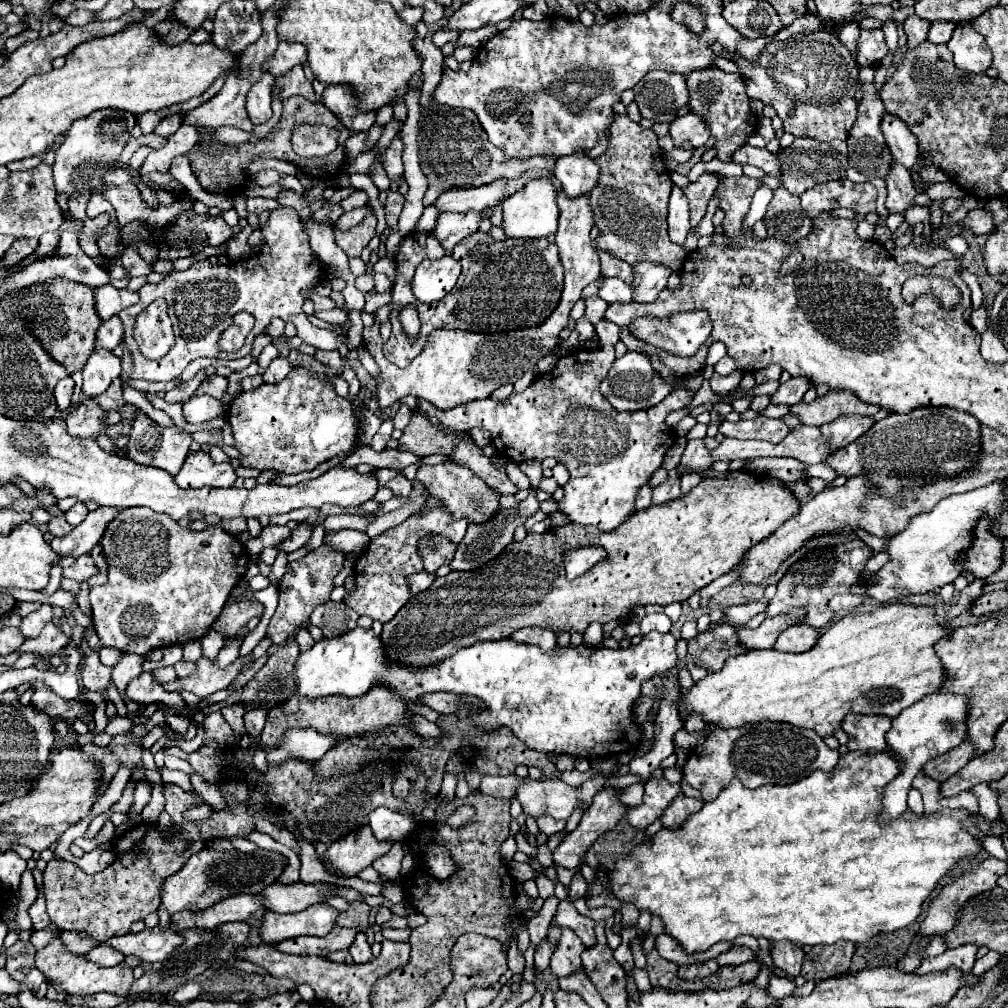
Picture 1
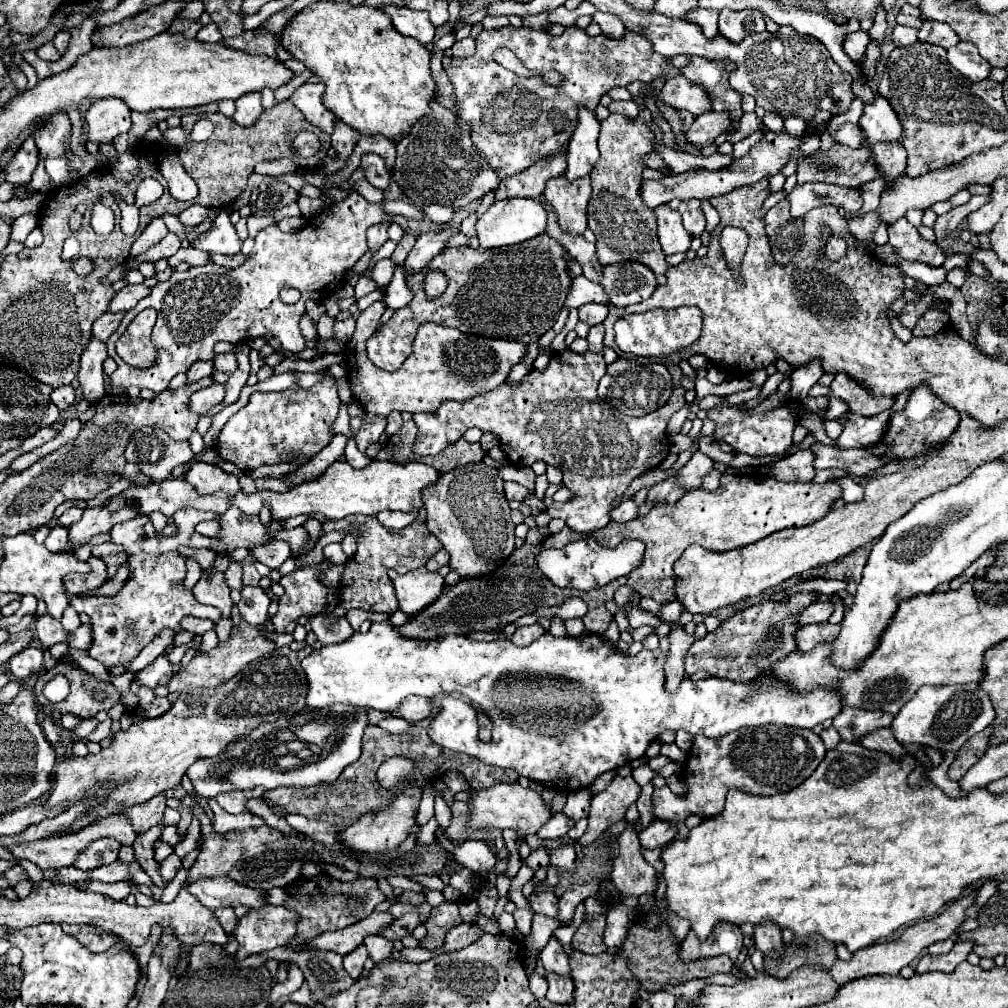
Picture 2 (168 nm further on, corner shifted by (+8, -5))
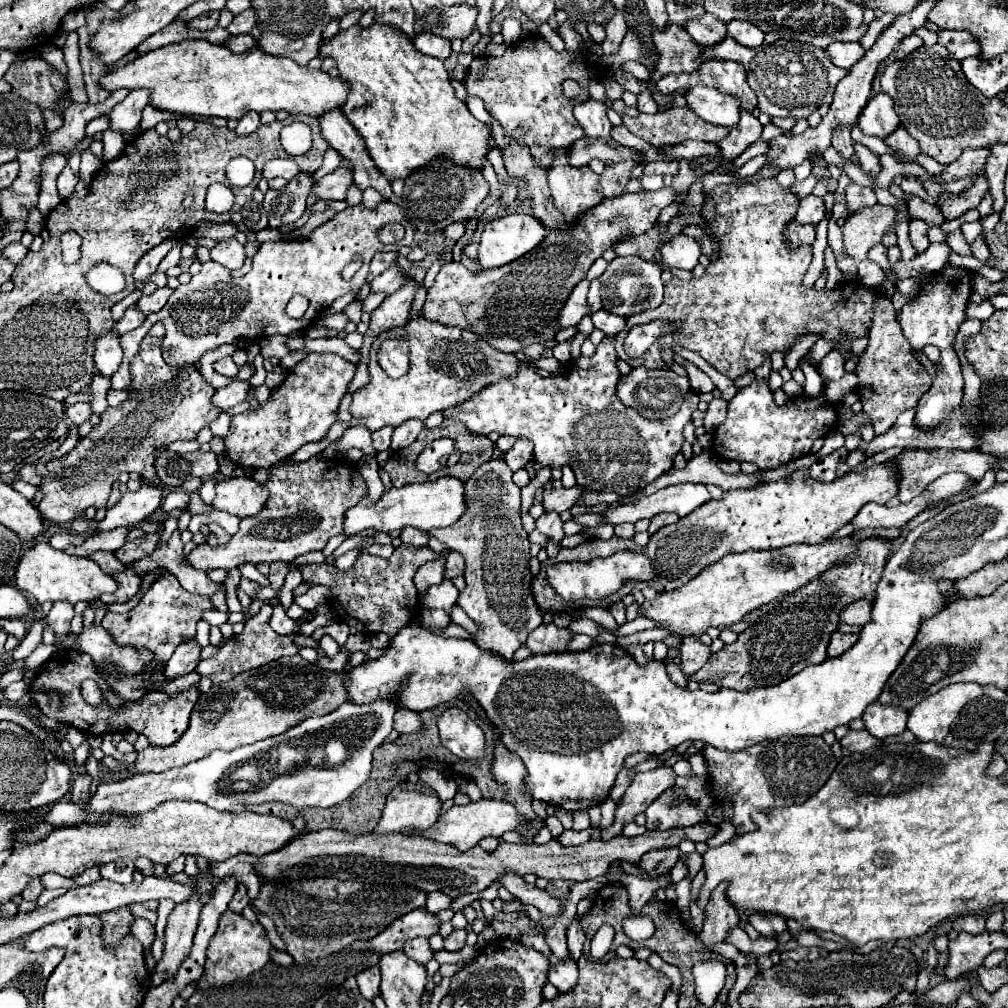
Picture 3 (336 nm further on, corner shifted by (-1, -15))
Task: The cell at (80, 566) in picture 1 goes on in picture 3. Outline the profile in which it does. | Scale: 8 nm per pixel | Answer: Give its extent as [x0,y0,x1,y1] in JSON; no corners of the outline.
[101,569,141,603]

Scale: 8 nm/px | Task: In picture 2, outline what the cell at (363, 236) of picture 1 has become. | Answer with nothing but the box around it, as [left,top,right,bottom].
[106,191,390,395]

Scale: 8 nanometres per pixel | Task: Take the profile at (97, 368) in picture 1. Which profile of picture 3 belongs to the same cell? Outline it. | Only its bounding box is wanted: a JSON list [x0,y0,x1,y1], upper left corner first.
[93,329,123,377]

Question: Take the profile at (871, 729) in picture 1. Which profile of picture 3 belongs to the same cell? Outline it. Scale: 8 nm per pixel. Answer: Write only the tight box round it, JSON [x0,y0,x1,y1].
[863,701,907,737]

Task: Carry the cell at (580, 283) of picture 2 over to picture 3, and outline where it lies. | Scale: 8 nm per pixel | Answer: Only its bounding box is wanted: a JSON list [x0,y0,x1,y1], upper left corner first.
[559,279,589,329]

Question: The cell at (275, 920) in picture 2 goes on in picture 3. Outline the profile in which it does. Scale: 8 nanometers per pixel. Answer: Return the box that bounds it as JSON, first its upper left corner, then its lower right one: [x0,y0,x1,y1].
[197,909,271,991]

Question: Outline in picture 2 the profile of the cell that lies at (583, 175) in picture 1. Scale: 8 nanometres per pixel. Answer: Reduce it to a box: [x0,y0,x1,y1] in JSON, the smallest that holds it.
[564,109,600,181]

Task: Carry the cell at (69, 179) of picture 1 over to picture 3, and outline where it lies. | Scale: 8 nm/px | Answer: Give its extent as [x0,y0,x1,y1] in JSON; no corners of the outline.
[111,89,149,131]

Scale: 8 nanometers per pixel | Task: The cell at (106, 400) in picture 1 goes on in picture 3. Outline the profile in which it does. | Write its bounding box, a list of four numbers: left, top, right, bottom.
[19,461,42,486]

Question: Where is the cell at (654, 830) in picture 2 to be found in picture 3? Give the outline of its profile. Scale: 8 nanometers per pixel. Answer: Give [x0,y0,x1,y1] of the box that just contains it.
[637,847,679,879]

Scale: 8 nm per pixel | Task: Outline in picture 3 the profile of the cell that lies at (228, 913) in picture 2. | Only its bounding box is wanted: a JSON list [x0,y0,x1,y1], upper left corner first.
[229,883,249,913]

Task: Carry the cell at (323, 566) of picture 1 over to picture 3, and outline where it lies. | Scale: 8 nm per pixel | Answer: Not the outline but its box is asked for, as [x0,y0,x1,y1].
[269,605,295,635]

